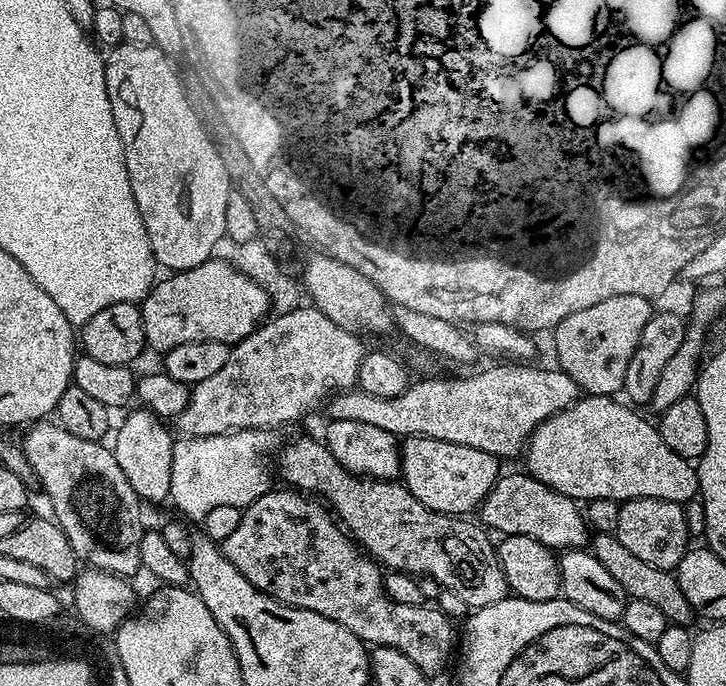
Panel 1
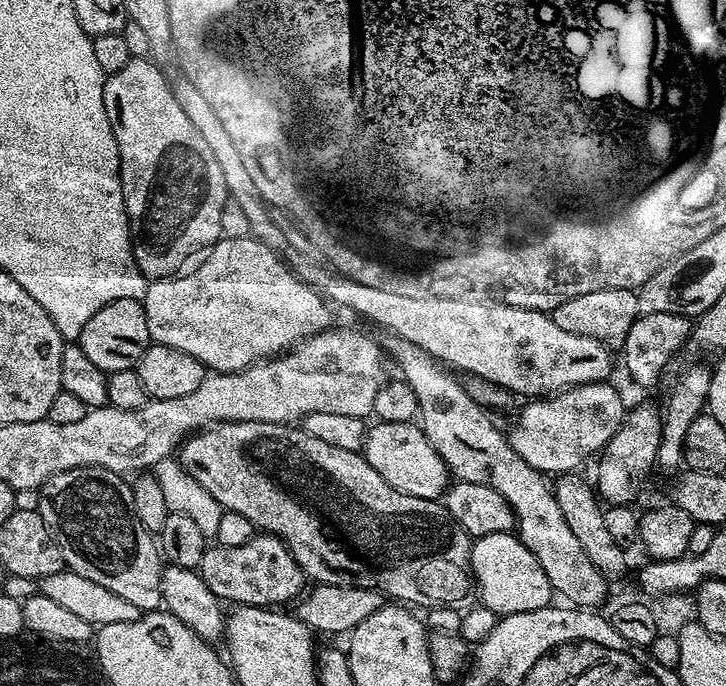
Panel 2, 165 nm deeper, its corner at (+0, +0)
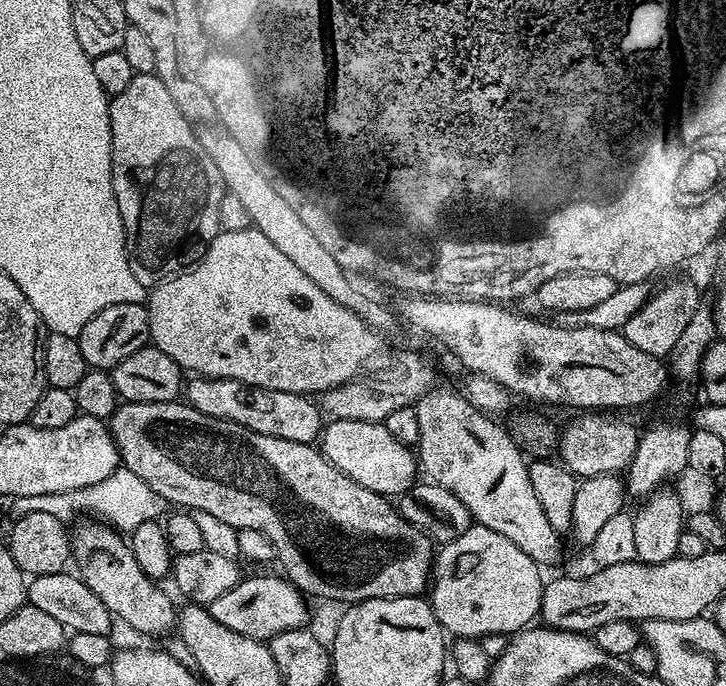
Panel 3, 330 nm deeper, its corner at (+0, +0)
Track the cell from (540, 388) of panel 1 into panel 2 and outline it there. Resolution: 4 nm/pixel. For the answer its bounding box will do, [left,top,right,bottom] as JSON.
[506,380,626,474]

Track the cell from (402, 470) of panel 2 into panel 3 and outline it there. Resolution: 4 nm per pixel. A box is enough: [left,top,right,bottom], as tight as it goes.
[322,419,418,498]

